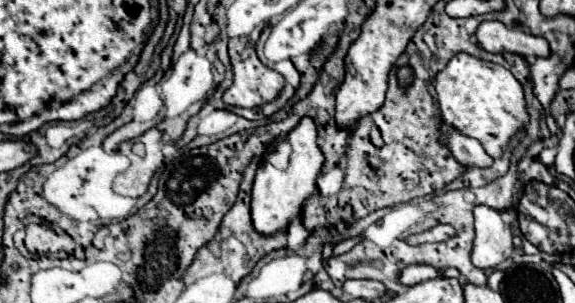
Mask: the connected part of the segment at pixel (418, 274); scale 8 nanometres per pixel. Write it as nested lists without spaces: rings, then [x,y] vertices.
[[[411,265],[403,269],[399,276],[399,281],[405,286],[413,286],[419,282],[437,278],[439,276],[459,276],[457,268],[447,268],[443,273],[427,265]]]

